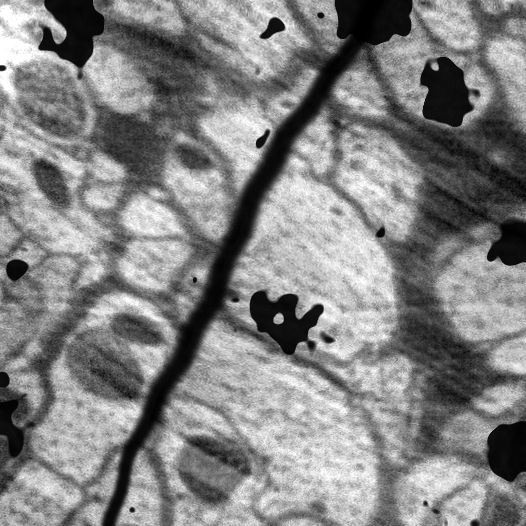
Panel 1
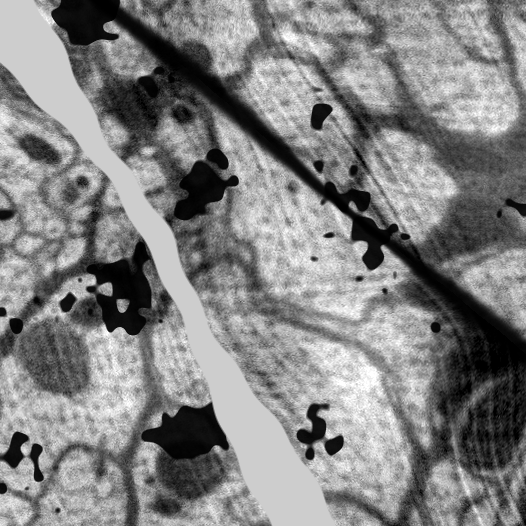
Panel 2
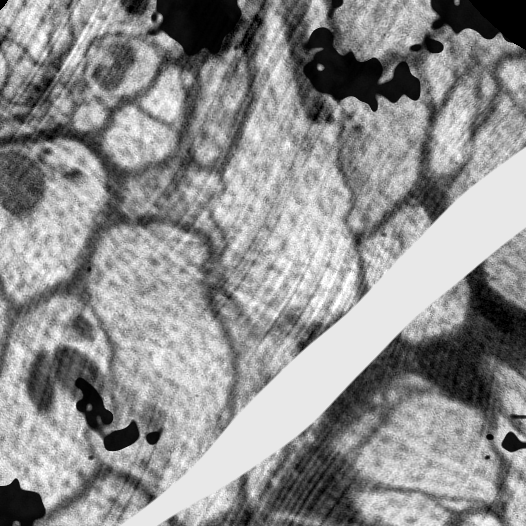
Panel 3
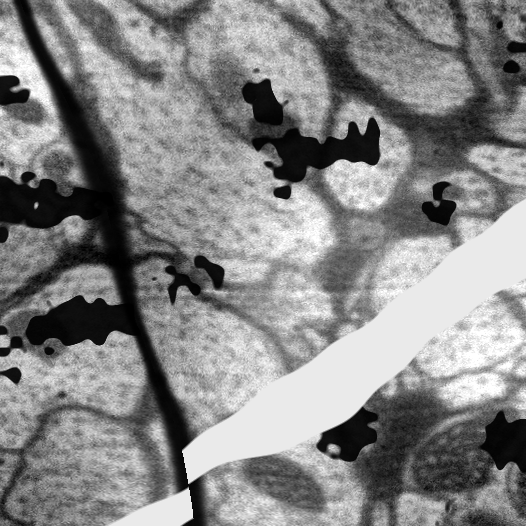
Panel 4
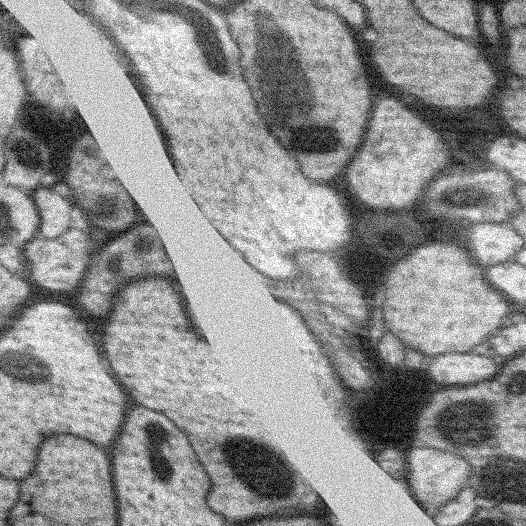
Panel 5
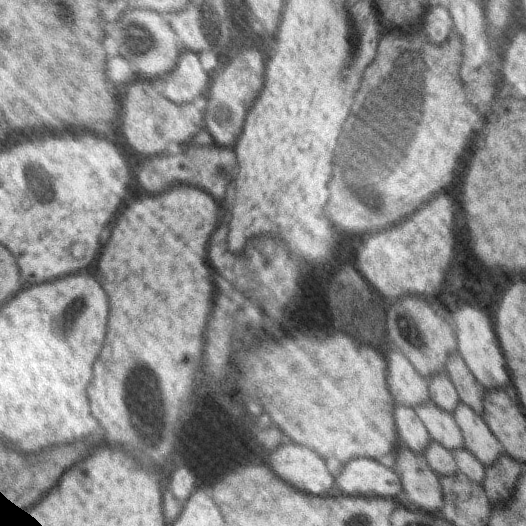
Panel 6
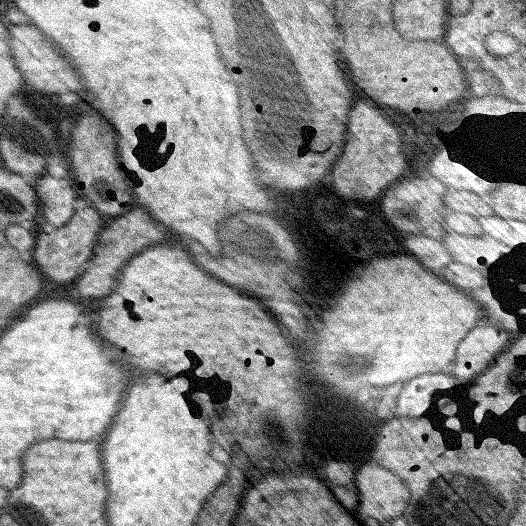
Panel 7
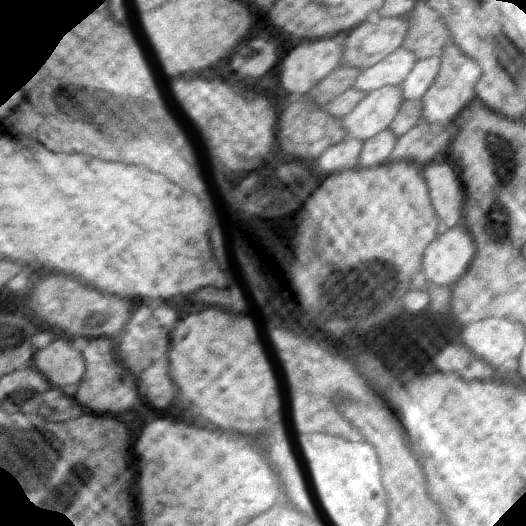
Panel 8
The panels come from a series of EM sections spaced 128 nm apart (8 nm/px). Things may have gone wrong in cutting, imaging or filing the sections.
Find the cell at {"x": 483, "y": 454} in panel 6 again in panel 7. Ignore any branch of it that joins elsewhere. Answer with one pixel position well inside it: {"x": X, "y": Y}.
{"x": 518, "y": 235}

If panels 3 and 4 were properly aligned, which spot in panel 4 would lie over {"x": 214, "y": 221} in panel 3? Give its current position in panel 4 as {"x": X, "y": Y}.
{"x": 165, "y": 246}

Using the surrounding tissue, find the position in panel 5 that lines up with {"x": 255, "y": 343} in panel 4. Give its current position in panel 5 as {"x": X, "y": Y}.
{"x": 319, "y": 348}

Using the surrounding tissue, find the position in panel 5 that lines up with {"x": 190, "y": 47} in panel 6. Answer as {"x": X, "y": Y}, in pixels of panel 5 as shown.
{"x": 21, "y": 184}

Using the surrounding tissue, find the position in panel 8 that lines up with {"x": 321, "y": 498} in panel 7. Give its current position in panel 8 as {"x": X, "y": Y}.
{"x": 463, "y": 386}

